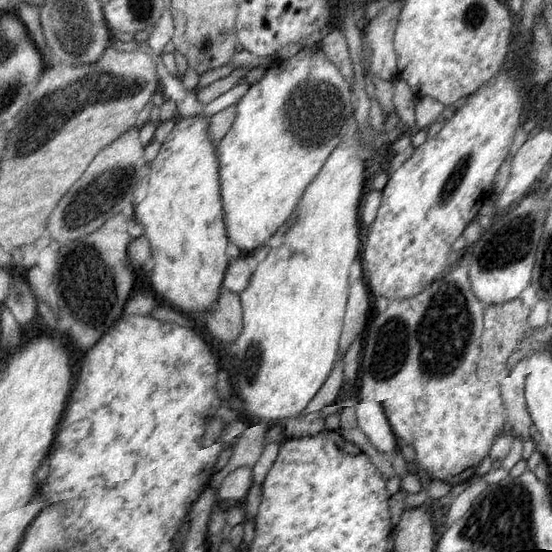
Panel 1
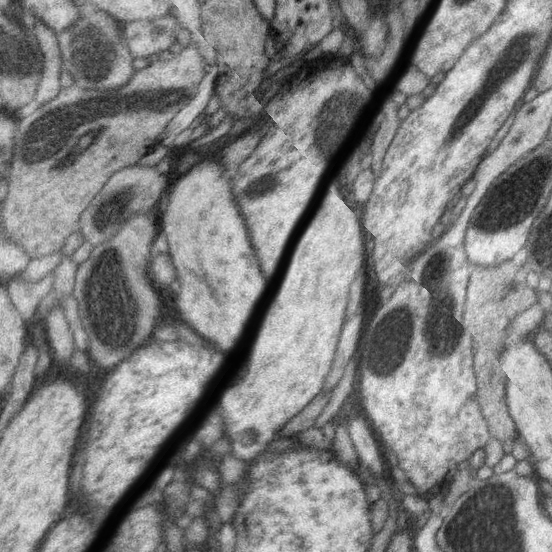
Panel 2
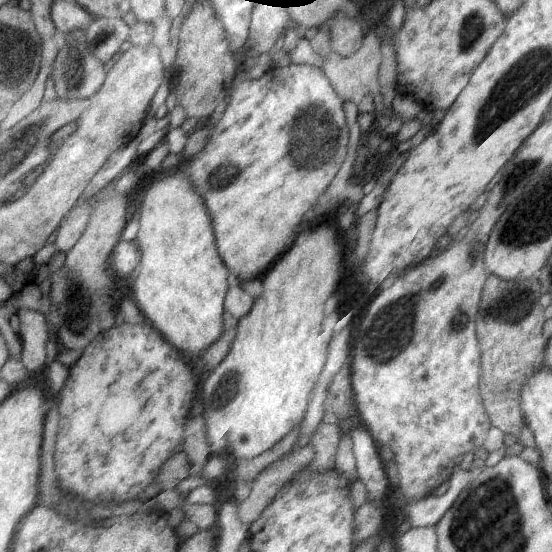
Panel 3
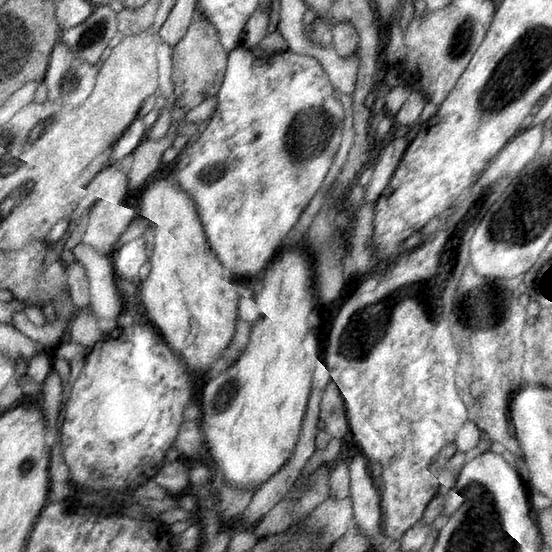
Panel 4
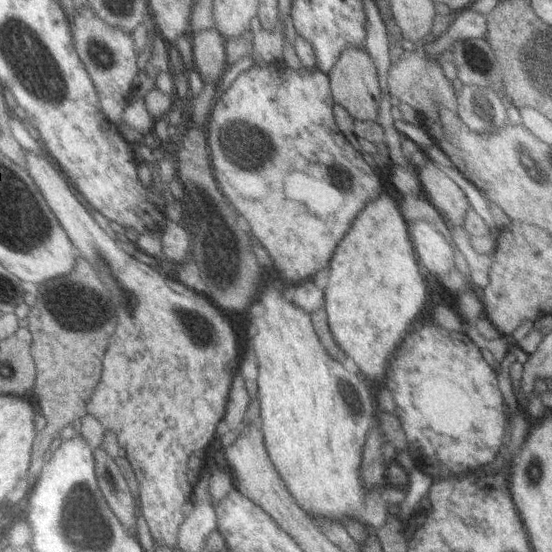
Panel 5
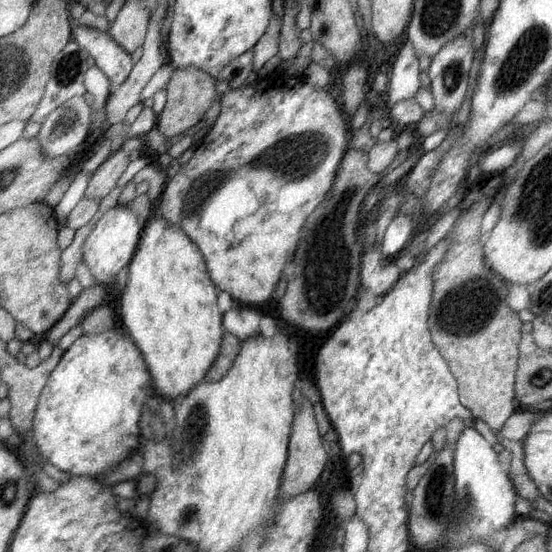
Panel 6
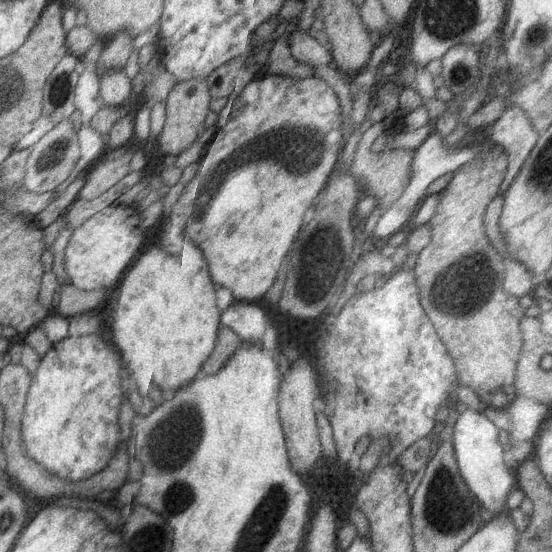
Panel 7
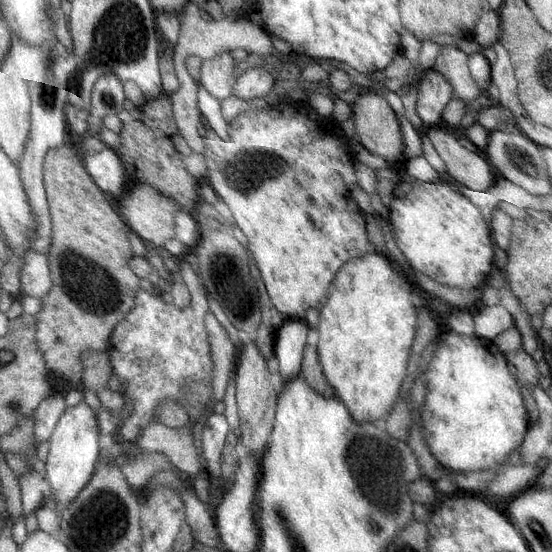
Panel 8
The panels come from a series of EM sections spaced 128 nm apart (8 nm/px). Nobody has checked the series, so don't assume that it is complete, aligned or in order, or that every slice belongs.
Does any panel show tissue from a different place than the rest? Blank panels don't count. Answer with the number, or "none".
none

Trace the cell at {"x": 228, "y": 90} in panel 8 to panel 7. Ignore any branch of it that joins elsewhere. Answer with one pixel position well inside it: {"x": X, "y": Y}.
{"x": 351, "y": 46}

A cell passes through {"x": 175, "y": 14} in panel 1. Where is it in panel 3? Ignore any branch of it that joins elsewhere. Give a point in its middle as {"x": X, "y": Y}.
{"x": 203, "y": 67}

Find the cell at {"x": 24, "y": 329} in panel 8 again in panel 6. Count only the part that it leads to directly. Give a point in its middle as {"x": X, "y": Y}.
{"x": 543, "y": 377}

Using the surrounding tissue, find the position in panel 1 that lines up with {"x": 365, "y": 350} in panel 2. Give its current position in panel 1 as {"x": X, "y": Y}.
{"x": 355, "y": 351}

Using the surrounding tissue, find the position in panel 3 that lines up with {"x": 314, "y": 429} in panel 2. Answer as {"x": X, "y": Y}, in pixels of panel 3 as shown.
{"x": 321, "y": 423}

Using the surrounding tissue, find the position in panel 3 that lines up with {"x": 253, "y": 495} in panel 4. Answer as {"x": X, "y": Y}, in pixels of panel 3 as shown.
{"x": 253, "y": 481}

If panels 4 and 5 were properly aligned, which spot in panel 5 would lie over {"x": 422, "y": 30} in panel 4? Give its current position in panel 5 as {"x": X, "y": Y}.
{"x": 134, "y": 30}

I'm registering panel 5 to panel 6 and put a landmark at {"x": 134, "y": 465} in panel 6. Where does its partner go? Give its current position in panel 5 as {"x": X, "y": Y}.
{"x": 420, "y": 462}

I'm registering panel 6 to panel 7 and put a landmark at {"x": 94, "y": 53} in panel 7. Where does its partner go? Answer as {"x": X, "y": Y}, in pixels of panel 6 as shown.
{"x": 95, "y": 40}

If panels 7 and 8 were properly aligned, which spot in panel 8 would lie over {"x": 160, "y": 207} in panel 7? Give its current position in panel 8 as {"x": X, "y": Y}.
{"x": 371, "y": 193}

